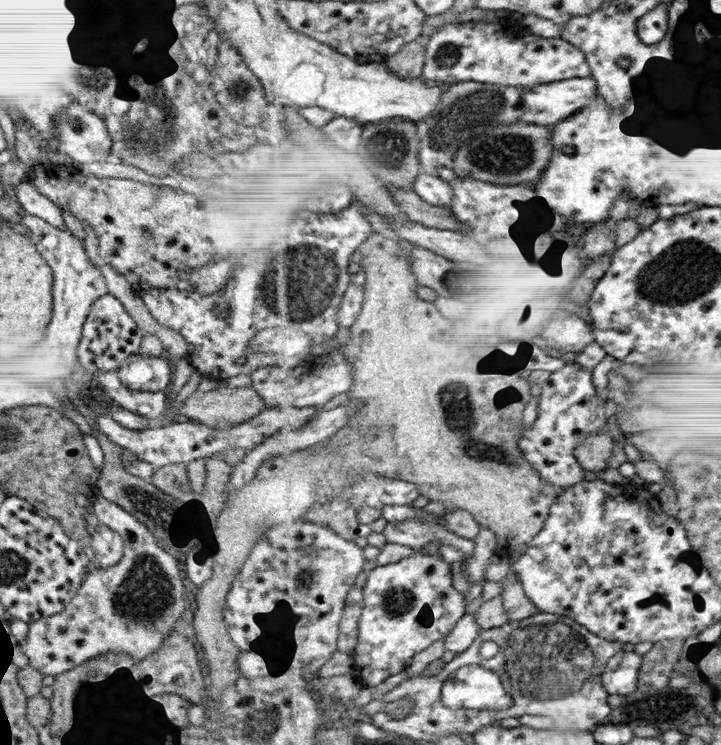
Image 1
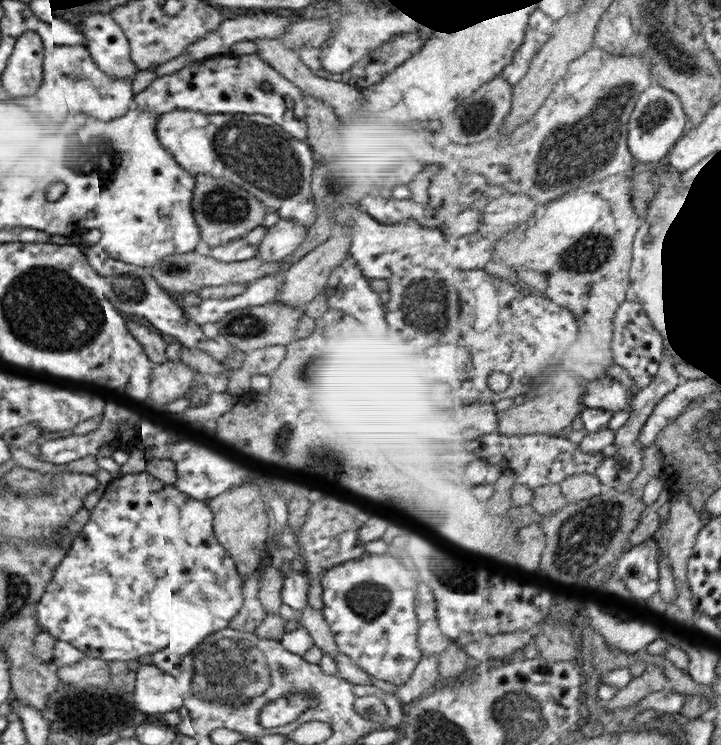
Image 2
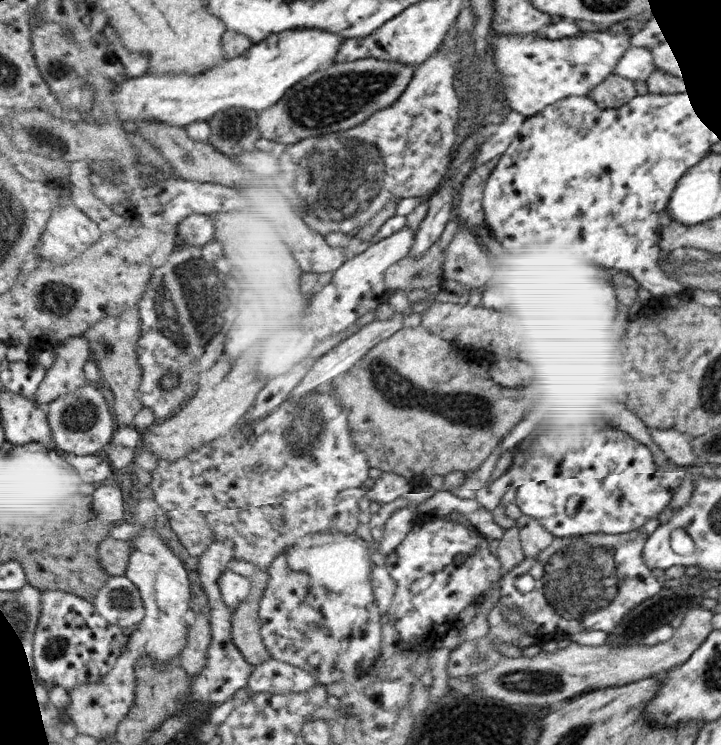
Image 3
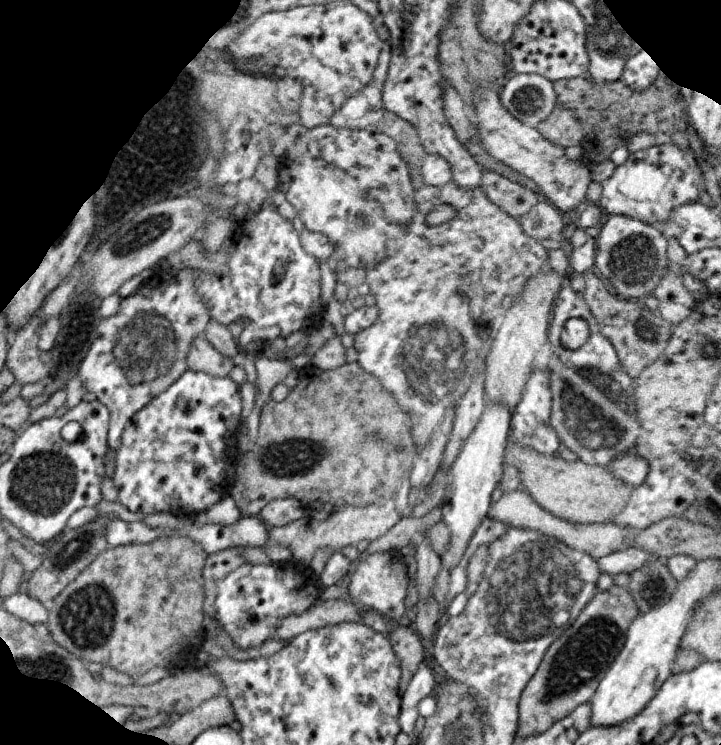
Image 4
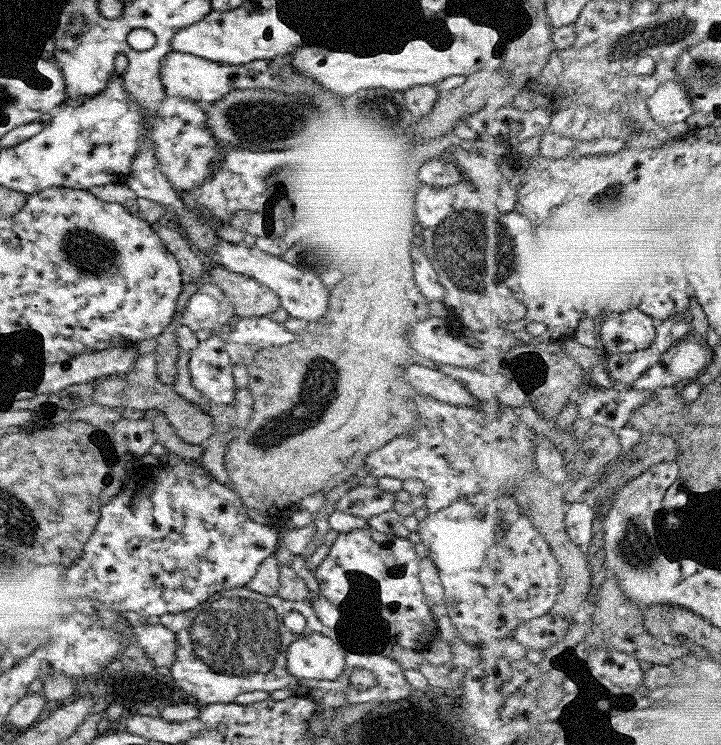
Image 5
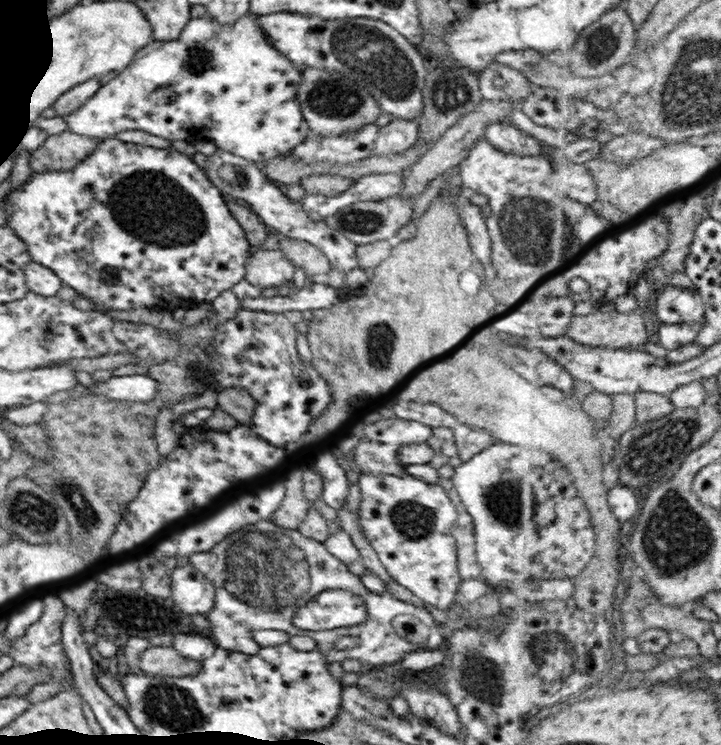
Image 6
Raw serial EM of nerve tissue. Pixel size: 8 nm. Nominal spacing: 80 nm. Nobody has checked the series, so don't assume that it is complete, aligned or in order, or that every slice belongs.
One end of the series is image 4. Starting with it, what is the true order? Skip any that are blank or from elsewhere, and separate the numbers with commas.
4, 3, 5, 1, 6, 2

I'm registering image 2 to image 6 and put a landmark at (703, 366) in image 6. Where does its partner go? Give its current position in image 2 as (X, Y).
(628, 443)

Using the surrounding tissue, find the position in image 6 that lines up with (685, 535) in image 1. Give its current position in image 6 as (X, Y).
(149, 480)

